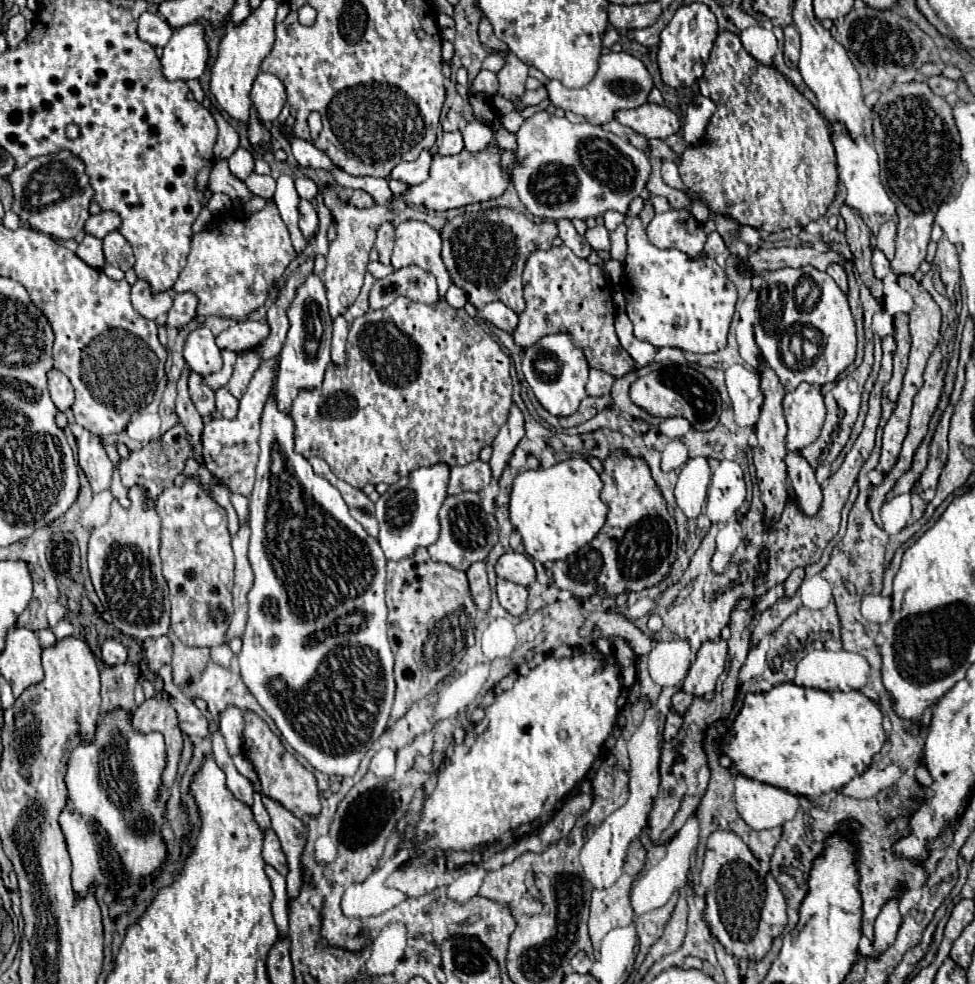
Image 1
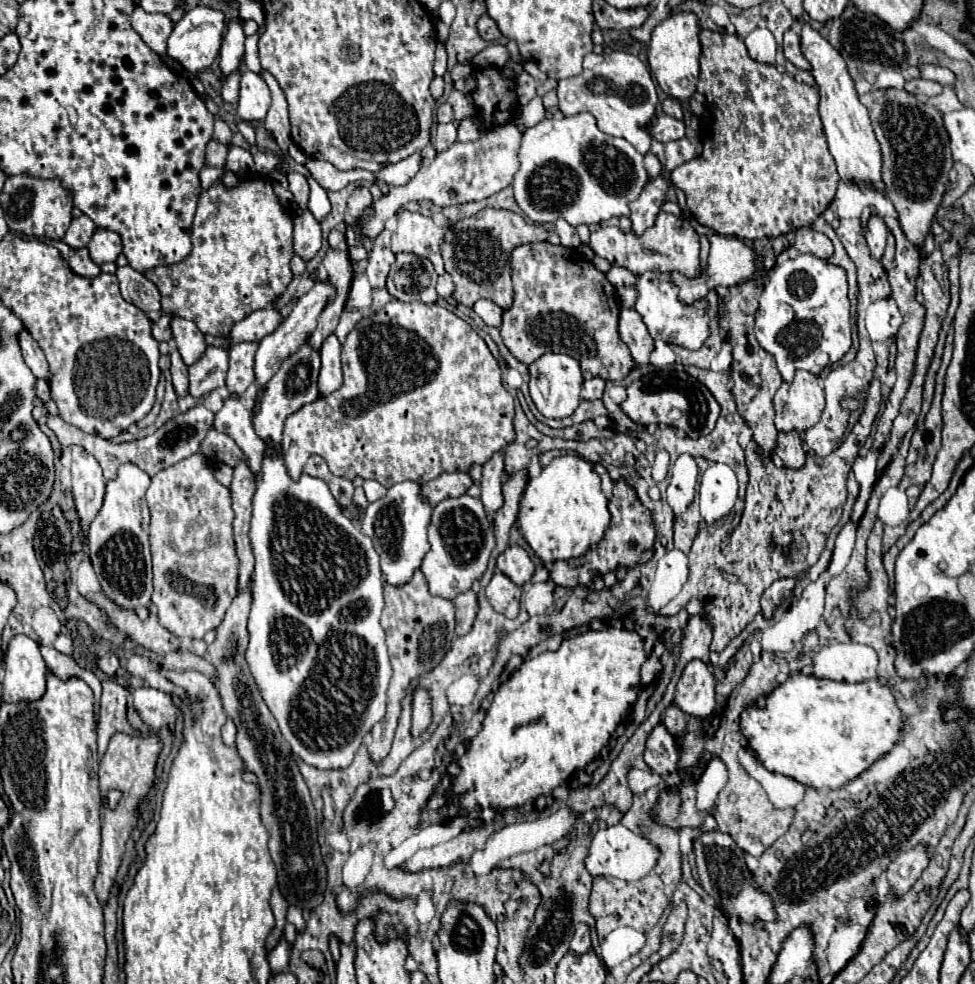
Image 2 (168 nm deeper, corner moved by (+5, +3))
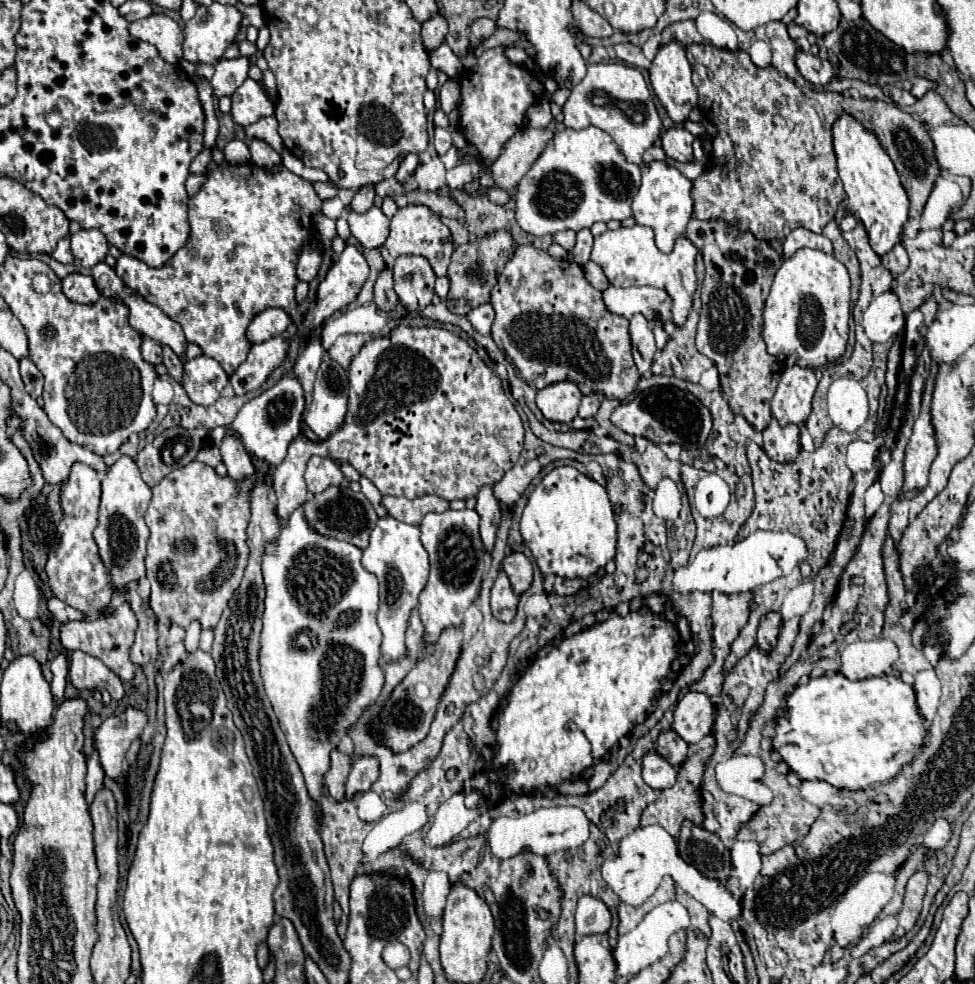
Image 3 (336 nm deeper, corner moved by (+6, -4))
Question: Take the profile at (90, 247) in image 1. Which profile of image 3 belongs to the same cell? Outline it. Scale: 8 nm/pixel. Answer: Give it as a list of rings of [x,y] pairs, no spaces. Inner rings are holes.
[[[70,273],[66,279],[62,279],[62,293],[76,303],[92,305],[98,301],[100,293],[94,285],[94,279],[82,273]]]

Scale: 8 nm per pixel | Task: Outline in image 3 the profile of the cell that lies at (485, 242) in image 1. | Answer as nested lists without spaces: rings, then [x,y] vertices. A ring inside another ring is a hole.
[[[496,231],[494,235],[482,237],[478,241],[468,241],[466,245],[458,245],[452,263],[448,267],[448,279],[450,279],[450,293],[446,297],[448,309],[458,315],[466,315],[470,309],[484,305],[490,301],[490,291],[496,285],[496,277],[504,263],[510,259],[514,251],[514,241],[508,231]]]

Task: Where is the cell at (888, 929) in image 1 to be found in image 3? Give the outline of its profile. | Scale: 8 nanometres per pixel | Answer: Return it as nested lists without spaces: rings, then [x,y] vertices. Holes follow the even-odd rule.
[[[940,817],[940,821],[934,821],[932,829],[926,833],[924,845],[928,849],[938,851],[938,849],[942,849],[950,841],[950,837],[952,837],[952,825],[948,821],[944,821],[944,817]]]

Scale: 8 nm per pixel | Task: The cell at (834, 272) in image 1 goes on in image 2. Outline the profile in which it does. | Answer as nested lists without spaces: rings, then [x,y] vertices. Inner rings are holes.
[[[809,230],[807,234],[797,236],[791,246],[799,252],[809,252],[817,258],[831,258],[833,256],[831,240],[825,234],[819,234],[819,232],[813,232],[813,230]]]

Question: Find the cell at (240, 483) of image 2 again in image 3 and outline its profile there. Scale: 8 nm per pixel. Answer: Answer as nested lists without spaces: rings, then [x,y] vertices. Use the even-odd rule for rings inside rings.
[[[228,429],[222,443],[220,443],[220,453],[222,453],[222,461],[228,467],[228,475],[232,479],[244,479],[248,475],[254,473],[254,465],[250,455],[246,453],[240,437],[236,431]]]

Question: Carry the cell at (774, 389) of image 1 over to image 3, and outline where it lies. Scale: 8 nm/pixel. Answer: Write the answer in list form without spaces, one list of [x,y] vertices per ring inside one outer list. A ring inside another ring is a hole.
[[[692,219],[688,223],[686,237],[700,249],[706,265],[706,277],[702,283],[702,313],[700,313],[700,323],[696,333],[696,349],[714,361],[720,373],[722,395],[730,403],[730,409],[736,415],[742,415],[756,431],[762,431],[770,423],[770,401],[780,379],[780,363],[776,361],[776,357],[772,357],[766,351],[766,345],[762,339],[762,327],[764,327],[762,311],[764,311],[764,301],[770,293],[774,273],[782,263],[782,255],[778,255],[768,241],[756,239],[750,231],[740,233],[736,225],[728,225],[726,221],[720,221],[720,219],[716,221]]]

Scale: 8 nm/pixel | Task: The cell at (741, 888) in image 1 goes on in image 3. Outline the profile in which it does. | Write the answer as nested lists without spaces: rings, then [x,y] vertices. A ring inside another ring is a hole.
[[[684,821],[680,833],[676,837],[678,855],[686,863],[694,863],[700,873],[712,879],[726,881],[728,873],[732,873],[730,851],[724,847],[716,833],[710,833],[690,821]]]

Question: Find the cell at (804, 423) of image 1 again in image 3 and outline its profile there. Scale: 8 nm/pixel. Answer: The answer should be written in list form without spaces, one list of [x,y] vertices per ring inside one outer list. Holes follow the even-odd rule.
[[[792,365],[782,373],[772,399],[772,415],[780,425],[800,425],[808,419],[816,385],[818,379],[810,367]]]

